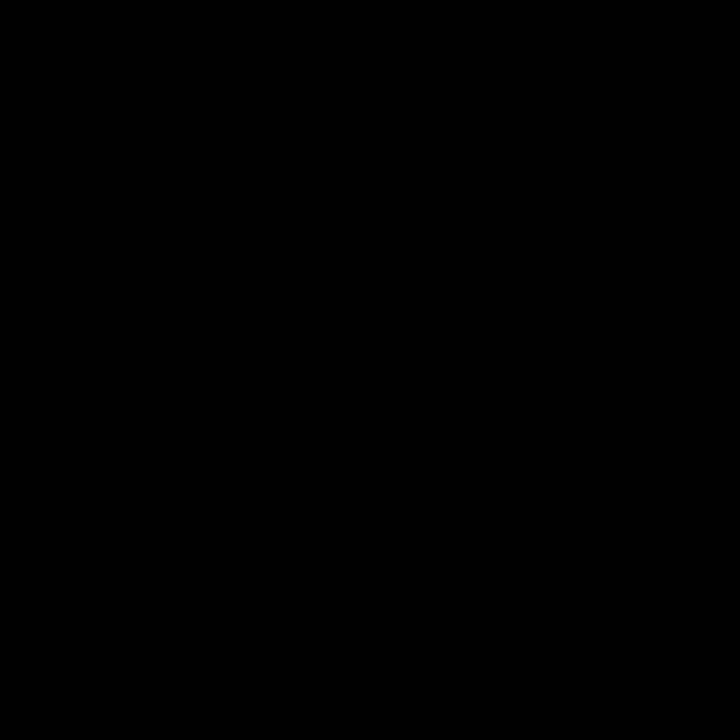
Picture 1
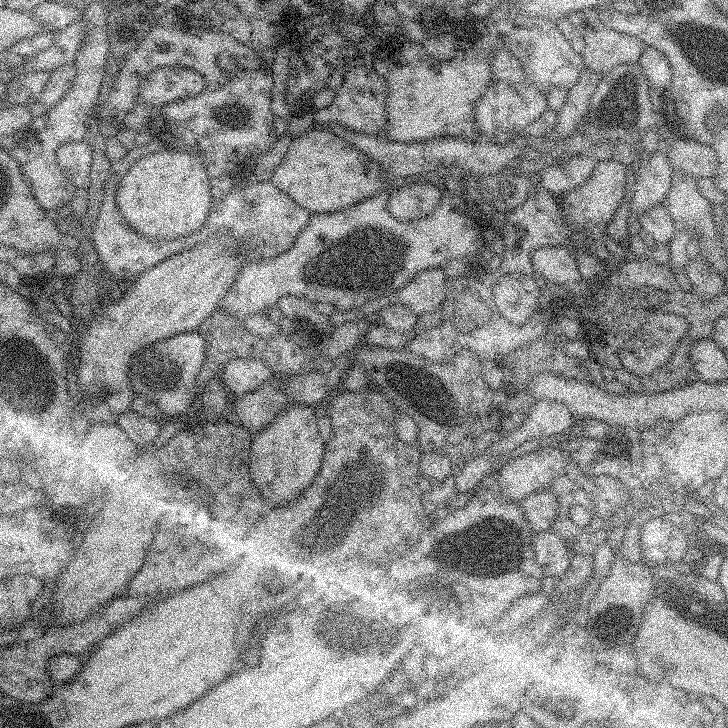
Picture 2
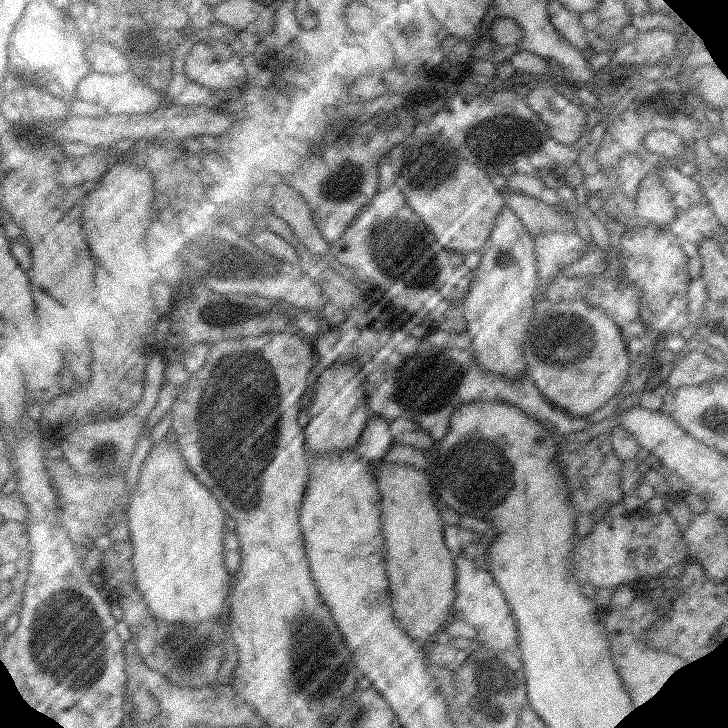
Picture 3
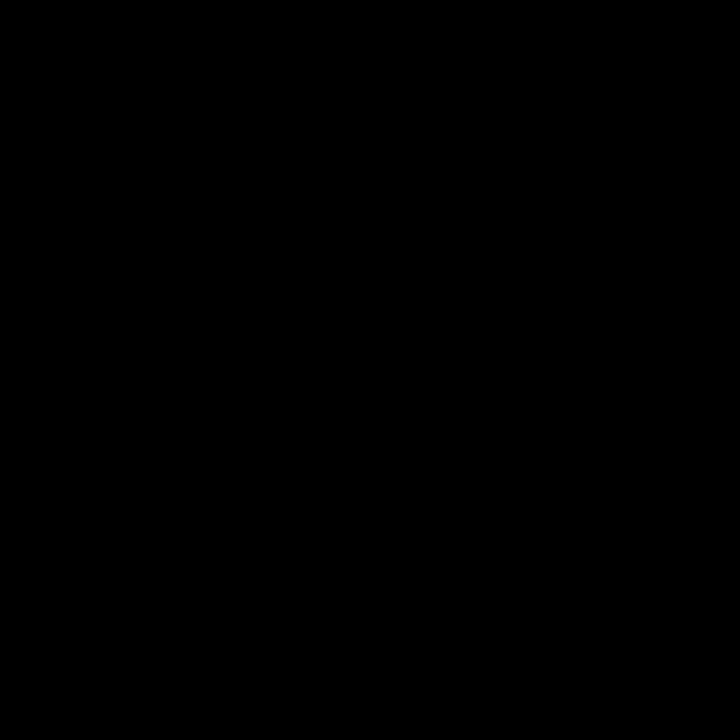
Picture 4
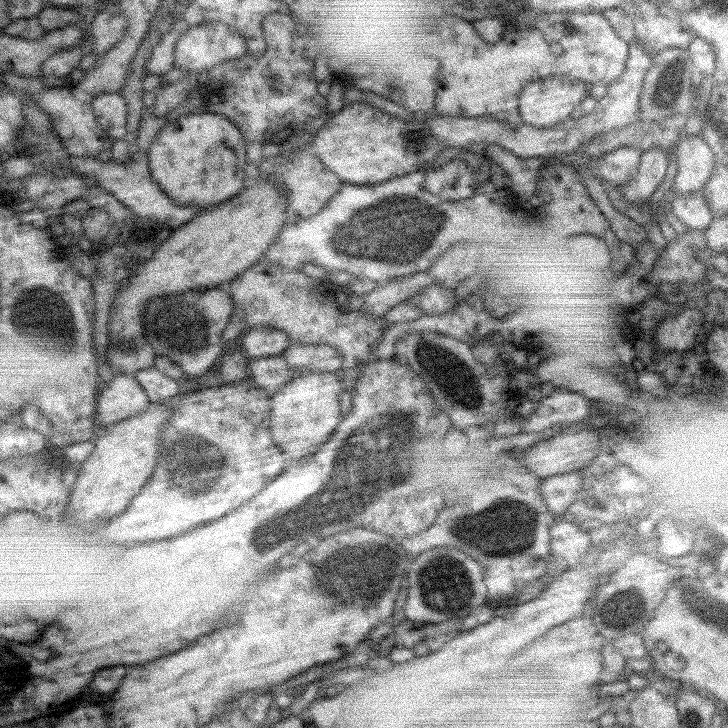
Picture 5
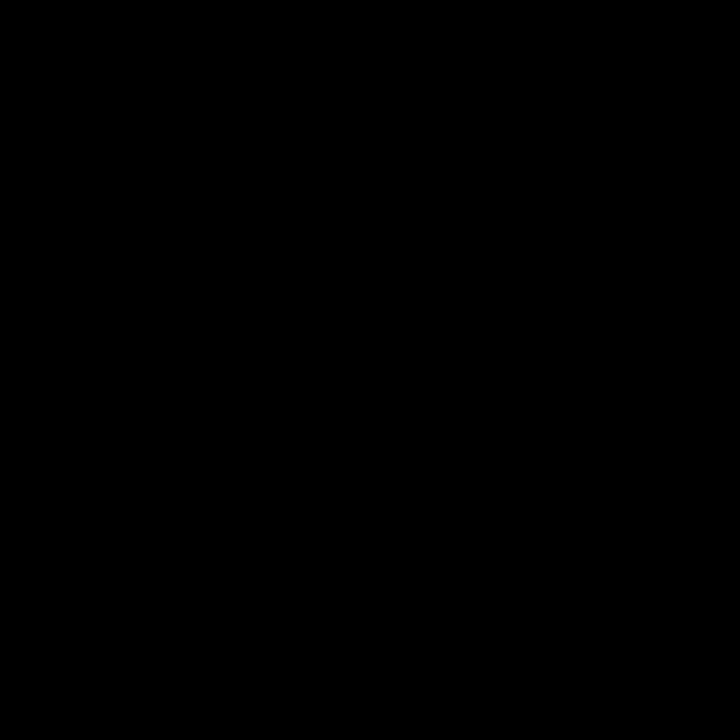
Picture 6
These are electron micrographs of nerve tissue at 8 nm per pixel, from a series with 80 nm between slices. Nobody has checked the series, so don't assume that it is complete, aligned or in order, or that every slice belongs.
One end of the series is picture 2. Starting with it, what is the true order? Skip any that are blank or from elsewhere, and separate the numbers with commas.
2, 5, 3

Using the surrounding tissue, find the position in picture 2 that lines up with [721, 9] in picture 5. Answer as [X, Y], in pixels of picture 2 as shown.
[670, 13]

